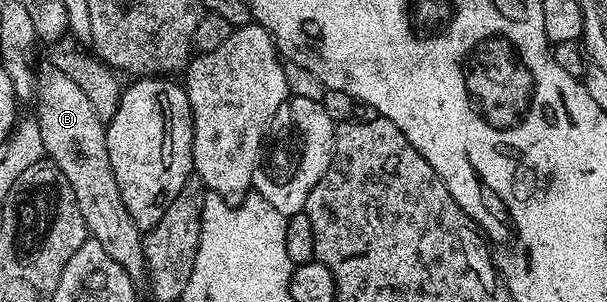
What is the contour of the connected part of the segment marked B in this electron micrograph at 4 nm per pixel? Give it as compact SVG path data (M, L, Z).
M50 64L40 65L37 70L37 103L41 140L44 142L46 157L65 172L65 180L73 184L73 196L77 196L77 208L85 216L87 233L96 238L121 268L139 284L144 281L147 265L143 255L143 234L139 225L125 209L121 200L121 188L117 188L117 176L113 176L113 164L109 164L107 128L93 112L93 104L65 72Z

